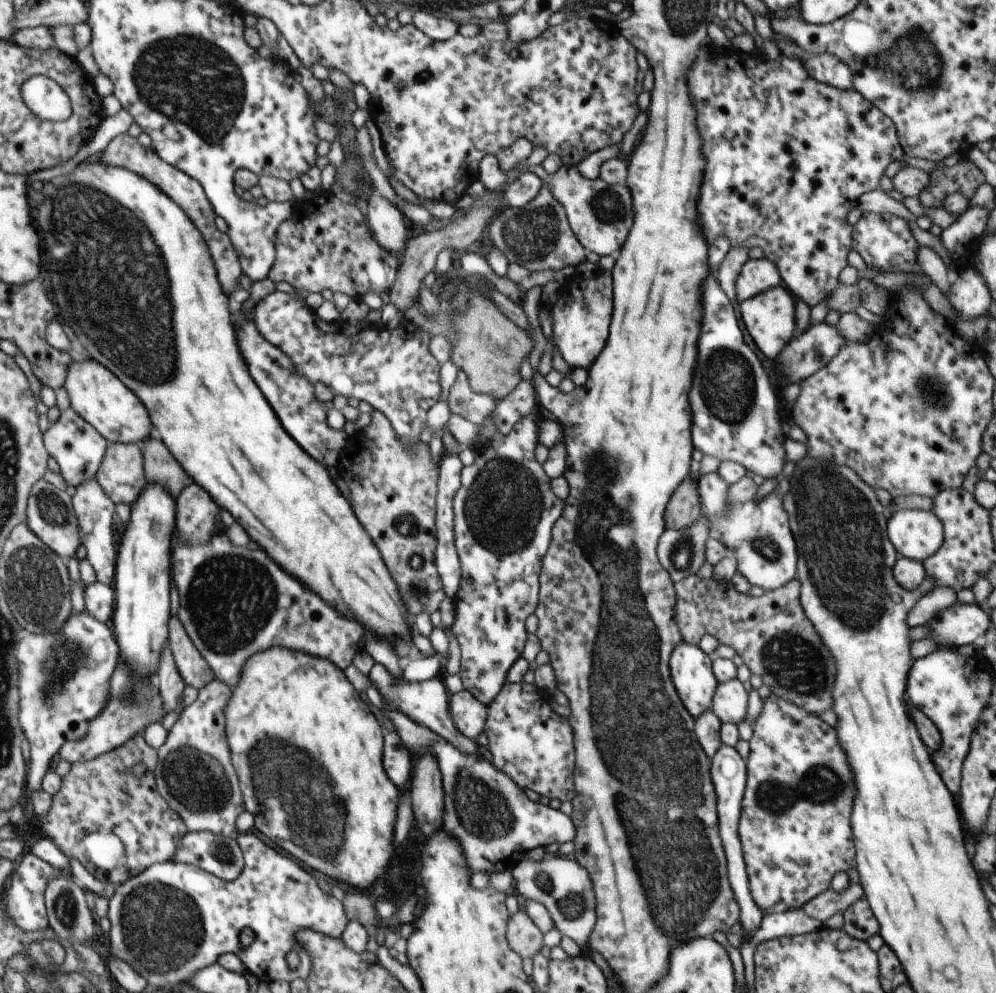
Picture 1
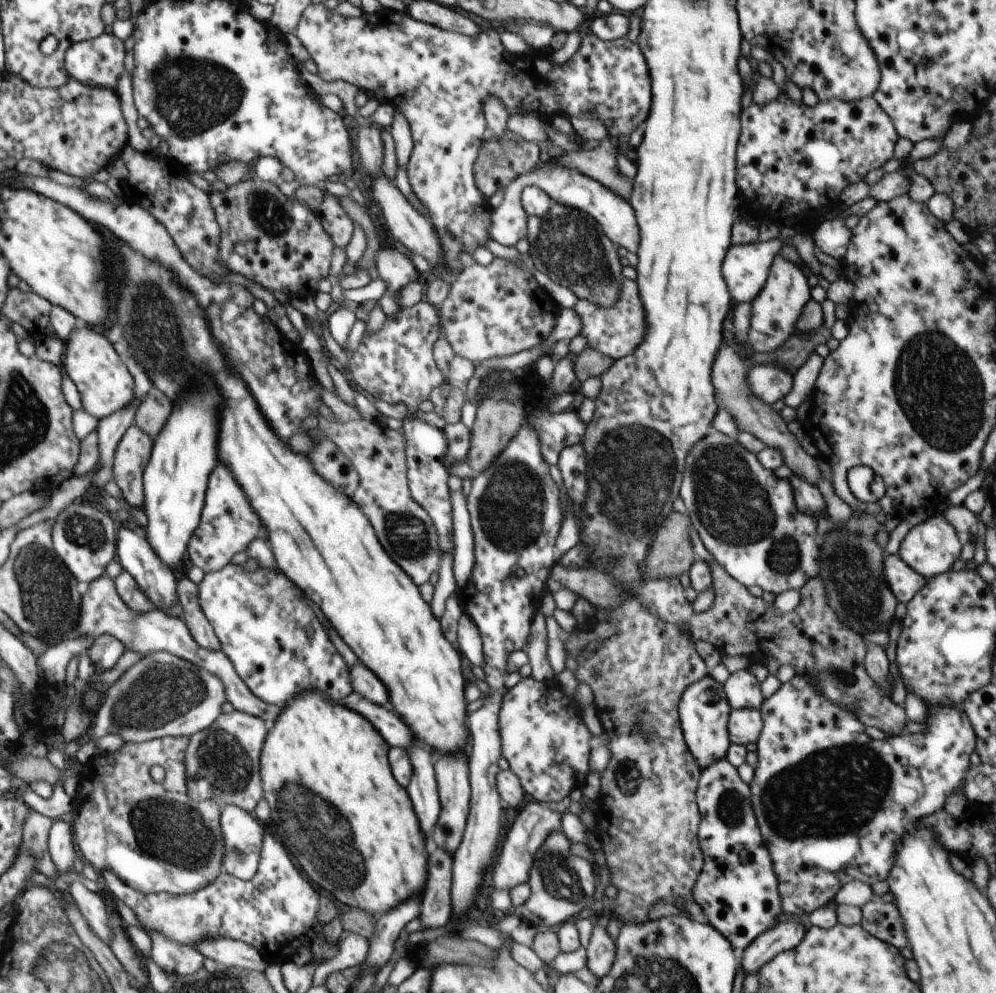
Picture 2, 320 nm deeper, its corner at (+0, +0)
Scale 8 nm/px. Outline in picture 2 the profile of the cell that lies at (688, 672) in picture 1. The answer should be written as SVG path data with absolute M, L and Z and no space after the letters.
M710 675L690 685L680 697L679 719L684 740L701 770L707 769L726 756L731 745L727 729L731 709L724 685L713 680Z

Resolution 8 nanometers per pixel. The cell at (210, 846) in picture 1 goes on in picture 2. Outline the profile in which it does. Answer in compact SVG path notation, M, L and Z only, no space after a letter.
M235 804L221 810L221 831L225 840L222 870L243 881L251 881L258 872L265 830L253 813Z

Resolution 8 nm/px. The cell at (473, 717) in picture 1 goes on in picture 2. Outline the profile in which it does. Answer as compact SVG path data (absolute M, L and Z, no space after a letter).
M460 752L456 758L442 756L436 762L436 780L438 780L442 810L440 810L440 818L438 818L436 826L432 828L430 836L436 842L436 846L440 846L444 852L454 854L462 842L466 818L468 818L468 810L470 810L470 782L468 782L468 758L466 758L466 754Z

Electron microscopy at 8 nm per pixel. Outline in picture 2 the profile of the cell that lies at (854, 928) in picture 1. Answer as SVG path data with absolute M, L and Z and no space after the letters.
M870 899L861 908L863 917L861 925L872 937L876 937L896 948L904 948L908 938L904 936L904 924L896 904L884 900Z

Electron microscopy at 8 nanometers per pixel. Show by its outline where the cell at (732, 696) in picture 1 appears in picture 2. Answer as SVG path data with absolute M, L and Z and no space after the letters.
M731 709L727 724L731 744L744 745L757 742L763 729L761 711L756 709Z

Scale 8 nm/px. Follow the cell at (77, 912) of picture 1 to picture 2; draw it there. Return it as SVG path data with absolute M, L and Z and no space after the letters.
M59 818L55 819L49 832L47 849L58 869L59 874L68 872L78 855L74 849L73 824Z

